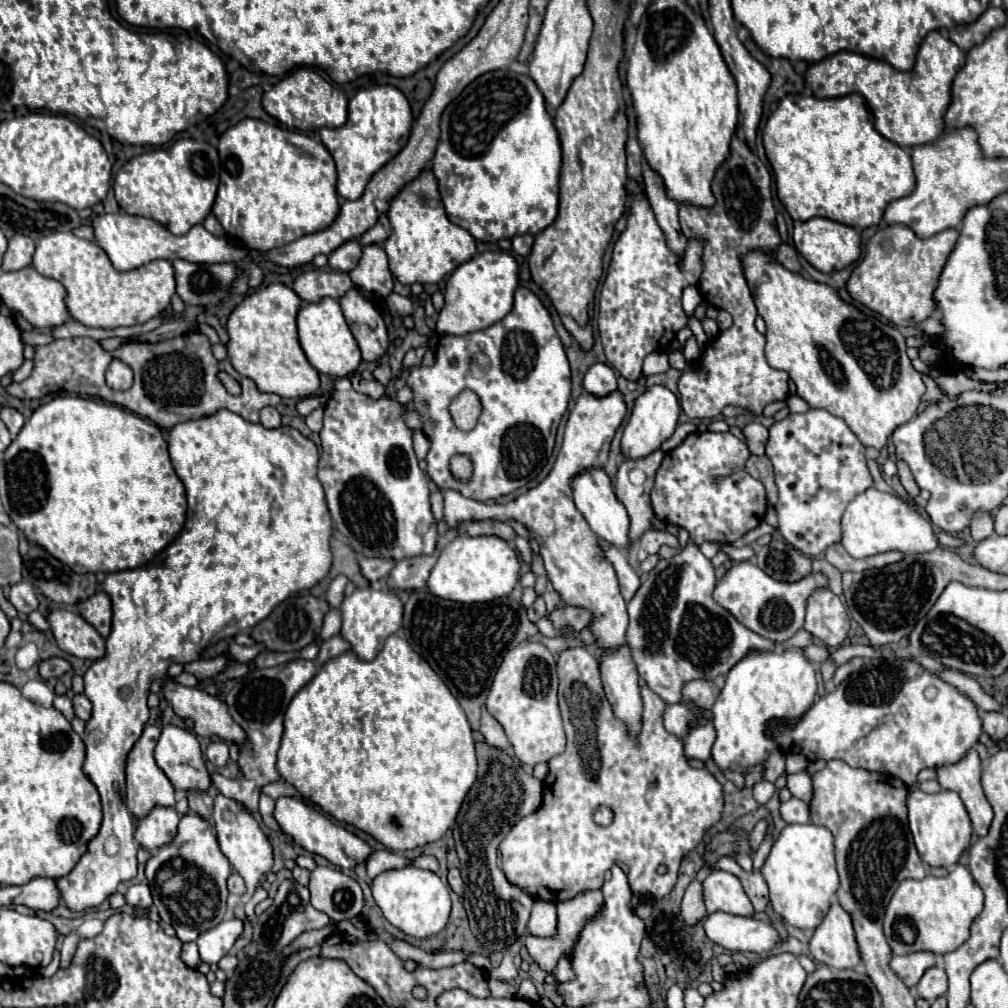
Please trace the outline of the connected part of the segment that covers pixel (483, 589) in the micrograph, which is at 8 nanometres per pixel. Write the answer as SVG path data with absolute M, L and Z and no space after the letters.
M461 534L449 542L437 564L431 570L427 588L431 594L453 602L485 602L509 596L519 580L519 560L515 550L497 536L467 536Z

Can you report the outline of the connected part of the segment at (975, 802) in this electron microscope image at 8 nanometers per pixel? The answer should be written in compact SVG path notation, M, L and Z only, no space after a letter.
M971 748L957 764L937 768L937 780L945 790L953 790L961 796L975 834L985 836L993 820L993 808L981 788L981 760L977 750Z

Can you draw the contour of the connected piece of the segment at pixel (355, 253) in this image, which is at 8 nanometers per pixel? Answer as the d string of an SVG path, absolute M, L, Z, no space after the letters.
M353 238L353 240L347 240L345 244L341 244L339 248L335 248L329 254L329 266L333 270L349 272L357 266L359 258L361 258L361 244L359 244L357 238Z

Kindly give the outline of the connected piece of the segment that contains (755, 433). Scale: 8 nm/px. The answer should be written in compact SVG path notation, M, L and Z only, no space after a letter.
M749 422L745 428L743 428L743 434L747 438L747 446L749 446L749 452L755 454L755 456L763 456L765 454L765 440L769 436L767 428L759 422Z

